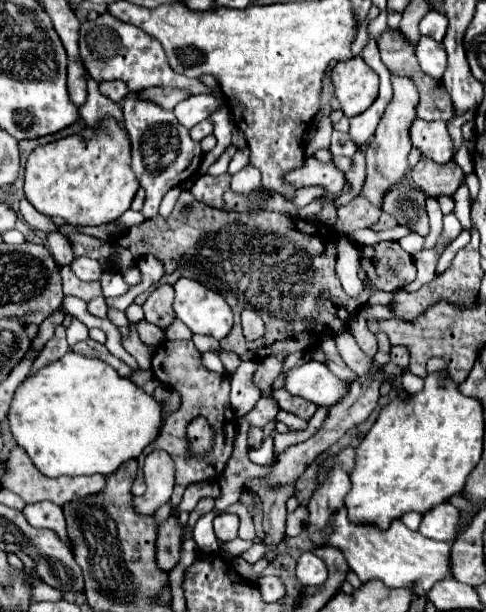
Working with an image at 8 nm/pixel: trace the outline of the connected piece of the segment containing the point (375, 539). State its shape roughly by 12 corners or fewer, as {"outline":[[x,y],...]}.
{"outline":[[342,507],[328,543],[362,583],[428,595],[450,543],[404,523],[358,527]]}

